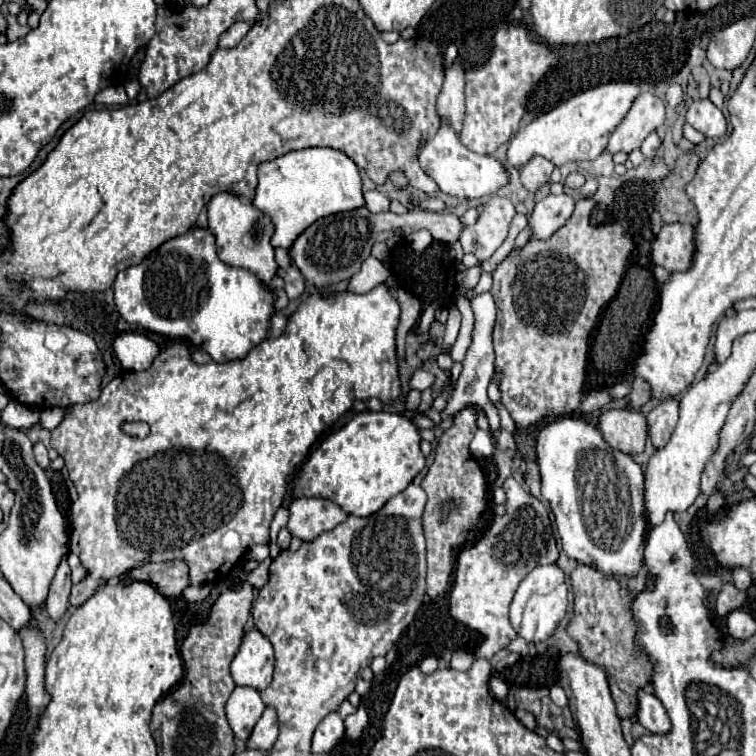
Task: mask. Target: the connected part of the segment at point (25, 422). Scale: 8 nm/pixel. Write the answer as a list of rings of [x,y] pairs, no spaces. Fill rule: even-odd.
[[[11,401],[3,411],[1,411],[1,421],[13,429],[29,429],[39,423],[39,409],[21,405],[17,401]]]

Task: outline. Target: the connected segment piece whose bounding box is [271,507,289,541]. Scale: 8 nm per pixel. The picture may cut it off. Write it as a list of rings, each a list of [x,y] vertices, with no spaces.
[[[279,507],[277,513],[275,513],[275,519],[273,519],[273,525],[271,525],[271,539],[273,541],[277,537],[277,531],[287,525],[287,519],[289,519],[289,509],[287,507]]]

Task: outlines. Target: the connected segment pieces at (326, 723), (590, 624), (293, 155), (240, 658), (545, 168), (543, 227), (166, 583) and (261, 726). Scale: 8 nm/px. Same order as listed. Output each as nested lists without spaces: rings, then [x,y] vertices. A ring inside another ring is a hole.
[[[333,711],[327,717],[321,719],[321,723],[317,725],[315,733],[313,733],[313,745],[311,751],[313,753],[329,753],[337,741],[343,737],[345,733],[345,725],[343,719]]]
[[[577,565],[569,577],[573,595],[575,595],[575,617],[569,625],[569,635],[579,645],[581,655],[599,667],[605,669],[607,681],[611,687],[613,701],[617,705],[619,717],[635,717],[637,711],[637,697],[635,691],[643,689],[653,675],[653,663],[641,655],[633,647],[633,635],[635,635],[635,621],[629,613],[633,597],[621,587],[617,579],[609,579],[601,575],[593,567]]]
[[[311,147],[291,151],[259,167],[259,185],[253,199],[255,207],[271,215],[275,225],[273,245],[291,247],[291,243],[311,223],[331,213],[353,211],[365,205],[361,193],[361,175],[353,159],[331,147]]]
[[[249,629],[239,645],[239,651],[235,653],[231,661],[231,675],[235,683],[247,685],[247,687],[257,687],[259,691],[269,685],[269,679],[273,677],[273,645],[271,641],[259,631],[259,629]]]
[[[531,157],[523,167],[521,167],[521,183],[529,191],[537,191],[541,185],[545,185],[553,173],[555,165],[547,161],[545,157]]]
[[[561,193],[561,195],[547,195],[541,199],[531,217],[529,217],[529,227],[531,227],[531,239],[549,239],[573,213],[575,199]]]
[[[147,563],[141,567],[131,569],[121,577],[123,583],[129,581],[145,581],[153,585],[165,597],[177,597],[189,585],[189,571],[185,563]]]
[[[267,707],[263,711],[261,719],[257,721],[257,725],[253,727],[253,731],[251,731],[245,747],[247,749],[269,751],[275,741],[277,741],[277,713],[273,711],[273,707]]]

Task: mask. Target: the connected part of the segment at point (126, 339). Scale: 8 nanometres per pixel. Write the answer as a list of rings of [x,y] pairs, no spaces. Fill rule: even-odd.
[[[125,333],[119,335],[113,343],[113,351],[121,365],[129,371],[145,371],[151,367],[155,357],[159,355],[159,347],[155,341],[141,333]]]

